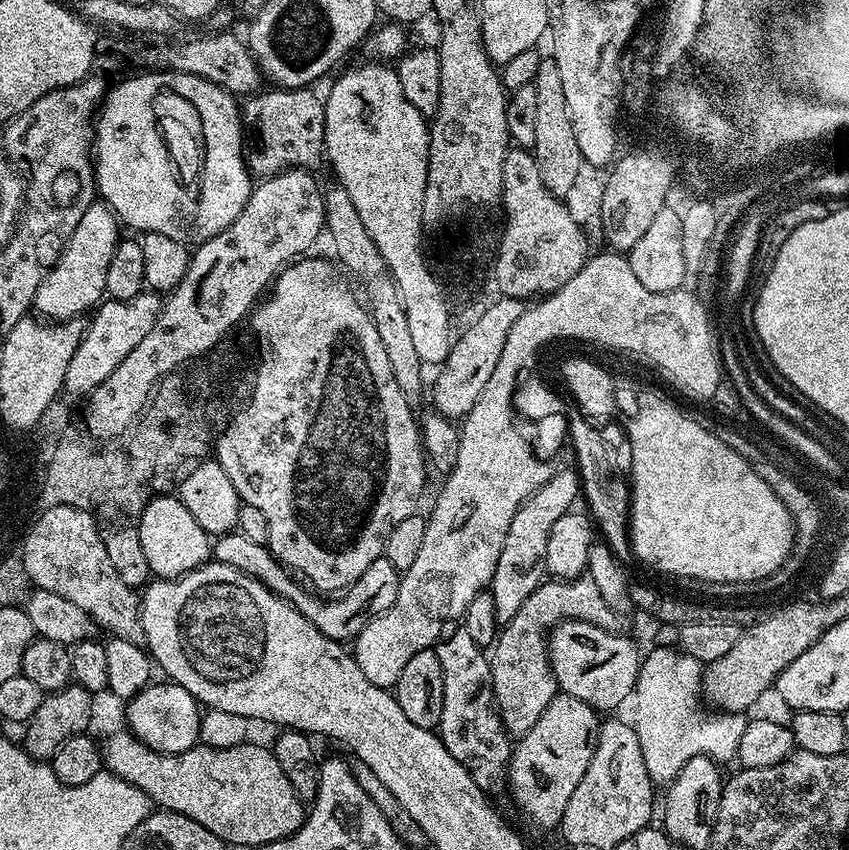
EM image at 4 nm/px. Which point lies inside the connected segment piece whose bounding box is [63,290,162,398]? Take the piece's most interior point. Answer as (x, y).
(119, 325)

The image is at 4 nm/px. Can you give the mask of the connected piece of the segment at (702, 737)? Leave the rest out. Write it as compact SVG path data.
M653 647L653 652L643 657L640 666L640 677L636 679L636 713L630 717L630 723L638 734L638 746L642 746L642 758L646 762L646 770L650 774L653 785L667 786L695 756L709 756L717 762L736 760L736 751L740 741L741 721L732 714L712 714L707 716L700 712L702 705L702 665L694 658L680 651L679 647Z

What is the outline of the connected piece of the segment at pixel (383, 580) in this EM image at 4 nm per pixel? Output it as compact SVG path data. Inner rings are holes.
M239 530L215 537L210 552L215 563L229 564L238 571L245 572L247 576L253 576L274 594L278 594L289 604L294 605L315 628L322 630L322 634L326 634L326 638L331 640L351 641L374 617L390 610L390 606L394 606L394 598L398 598L401 573L397 572L396 568L390 566L390 562L383 558L370 562L366 574L362 574L362 578L358 578L335 598L325 598L323 595L313 594L309 591L269 552L267 543L254 542L243 536Z

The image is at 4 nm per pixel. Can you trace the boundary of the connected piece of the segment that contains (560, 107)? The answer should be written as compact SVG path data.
M551 58L541 59L540 69L534 81L538 90L538 126L534 130L531 153L536 157L542 182L552 191L553 196L567 197L567 192L582 176L582 161L578 150L578 138L574 138L574 126L566 106L566 93L562 91L562 77L558 74L556 63Z

